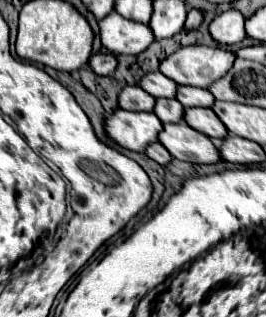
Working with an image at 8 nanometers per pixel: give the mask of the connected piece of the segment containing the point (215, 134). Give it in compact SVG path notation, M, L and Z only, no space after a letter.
M187 108L185 122L193 130L197 130L213 140L223 140L227 136L227 128L223 126L221 120L217 120L217 116L215 116L215 112L211 112L211 108Z

